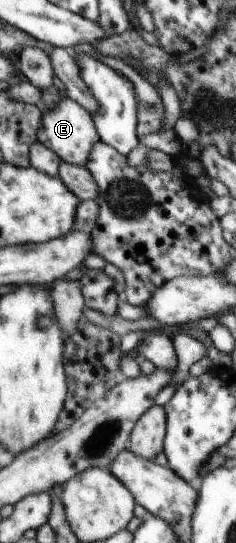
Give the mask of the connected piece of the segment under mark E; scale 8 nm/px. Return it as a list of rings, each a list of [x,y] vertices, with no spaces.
[[[65,97],[54,109],[42,109],[41,113],[42,129],[38,131],[38,141],[50,148],[50,151],[57,152],[61,161],[70,165],[85,166],[89,162],[90,154],[93,153],[94,143],[101,141],[90,112],[73,99]]]

